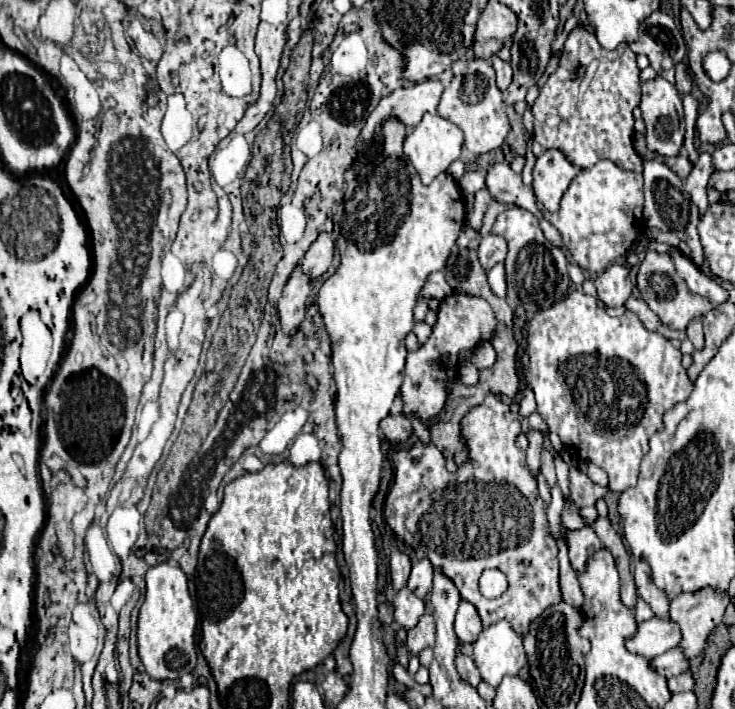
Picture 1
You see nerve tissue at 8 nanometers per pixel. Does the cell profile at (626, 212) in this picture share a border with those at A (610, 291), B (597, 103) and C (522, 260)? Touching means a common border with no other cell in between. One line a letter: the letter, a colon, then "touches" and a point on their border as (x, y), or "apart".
A: touches (607, 267)
B: touches (613, 163)
C: touches (567, 255)

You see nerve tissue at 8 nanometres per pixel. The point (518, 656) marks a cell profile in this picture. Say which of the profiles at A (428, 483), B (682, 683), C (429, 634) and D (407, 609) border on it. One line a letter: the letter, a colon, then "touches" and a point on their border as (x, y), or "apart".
A: touches (509, 625)
B: apart
C: apart
D: apart

